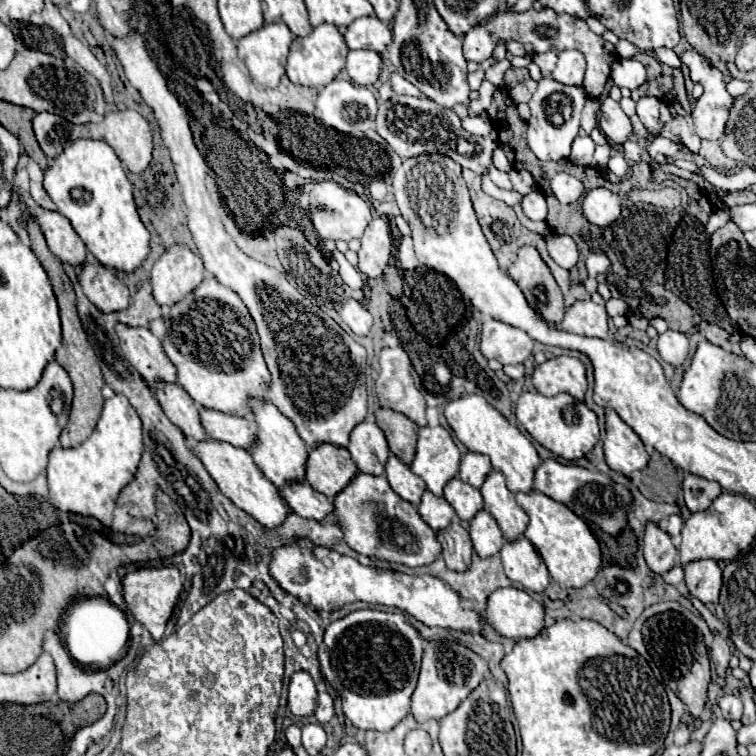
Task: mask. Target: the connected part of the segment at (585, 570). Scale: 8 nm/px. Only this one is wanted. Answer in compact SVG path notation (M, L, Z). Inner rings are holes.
M540 491L516 493L516 501L530 517L524 537L536 547L536 551L544 559L552 579L560 587L576 587L576 589L592 581L602 567L602 553L596 537L592 535L584 519L578 517L574 511L570 511L564 503L558 503Z

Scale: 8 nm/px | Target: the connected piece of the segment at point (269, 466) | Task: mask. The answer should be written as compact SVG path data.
M252 399L252 411L254 421L258 423L258 439L256 447L252 449L254 463L260 467L260 471L276 485L286 487L290 483L306 481L306 461L308 461L308 449L304 447L304 441L300 435L296 435L296 427L292 427L292 421L284 417L272 403Z

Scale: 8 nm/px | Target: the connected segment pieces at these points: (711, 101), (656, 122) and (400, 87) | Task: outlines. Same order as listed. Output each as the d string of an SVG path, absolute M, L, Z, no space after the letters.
M696 49L682 51L680 59L688 65L692 81L704 87L704 95L692 111L696 135L700 139L720 139L734 103L734 97L726 89L724 75Z
M642 97L636 105L638 105L638 117L640 117L642 125L646 127L646 131L650 135L658 135L664 127L664 123L658 119L658 115L660 115L658 109L660 109L662 101L656 97Z
M394 73L392 75L392 89L398 93L398 95L416 95L416 97L424 97L412 83L408 83L402 75L398 75L398 73Z

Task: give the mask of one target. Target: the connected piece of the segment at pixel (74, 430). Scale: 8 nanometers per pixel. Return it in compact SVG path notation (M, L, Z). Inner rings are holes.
M34 217L26 219L26 231L30 235L30 249L36 253L36 257L40 259L44 271L50 277L50 283L54 287L56 299L58 299L58 307L60 307L60 319L62 319L62 347L56 351L56 361L68 371L72 383L74 383L74 403L72 403L72 411L70 411L70 421L66 425L66 429L60 435L62 447L78 447L84 439L90 437L90 433L94 431L94 425L100 417L102 405L104 405L104 397L102 397L102 387L104 387L104 377L96 359L96 353L92 349L92 345L88 343L86 331L82 329L78 311L76 311L76 295L72 289L72 281L68 279L68 275L62 269L62 261L48 249L44 233L40 231L40 225Z

